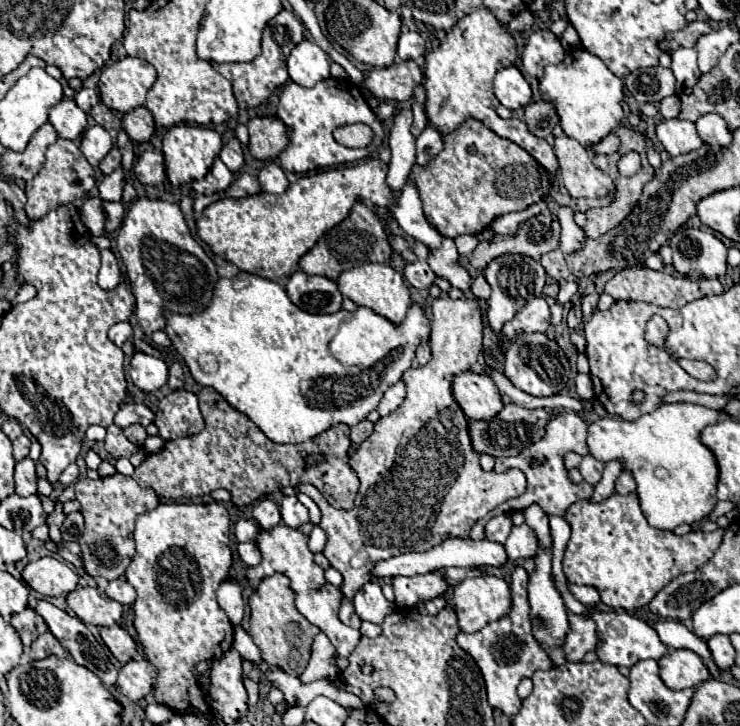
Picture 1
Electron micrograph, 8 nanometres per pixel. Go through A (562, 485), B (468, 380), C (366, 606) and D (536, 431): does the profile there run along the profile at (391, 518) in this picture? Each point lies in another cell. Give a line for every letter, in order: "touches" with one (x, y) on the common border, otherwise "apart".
A: touches (508, 499)
B: touches (454, 396)
C: touches (362, 586)
D: touches (470, 440)

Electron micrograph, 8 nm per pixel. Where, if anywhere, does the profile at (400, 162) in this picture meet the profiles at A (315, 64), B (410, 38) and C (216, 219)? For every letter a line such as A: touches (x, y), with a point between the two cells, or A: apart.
A: apart
B: apart
C: touches (387, 184)

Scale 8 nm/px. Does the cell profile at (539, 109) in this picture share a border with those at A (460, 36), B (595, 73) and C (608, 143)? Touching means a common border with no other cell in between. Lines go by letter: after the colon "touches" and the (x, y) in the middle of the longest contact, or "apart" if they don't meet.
A: touches (532, 133)
B: touches (554, 108)
C: apart

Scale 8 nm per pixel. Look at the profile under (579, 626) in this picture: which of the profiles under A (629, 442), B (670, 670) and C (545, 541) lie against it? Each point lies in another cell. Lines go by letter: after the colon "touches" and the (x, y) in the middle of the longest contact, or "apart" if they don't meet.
A: apart
B: apart
C: touches (567, 637)

